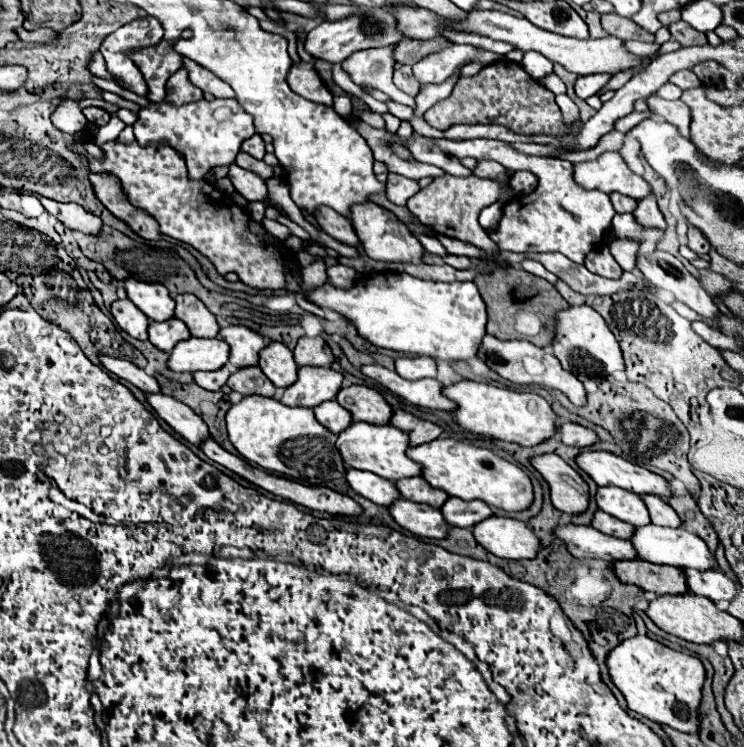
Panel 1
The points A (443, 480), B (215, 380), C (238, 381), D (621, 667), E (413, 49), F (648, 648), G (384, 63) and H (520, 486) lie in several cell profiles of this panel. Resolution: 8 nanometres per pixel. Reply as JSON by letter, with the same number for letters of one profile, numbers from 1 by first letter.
{"A":1,"B":2,"C":3,"D":4,"E":5,"F":4,"G":6,"H":1}

